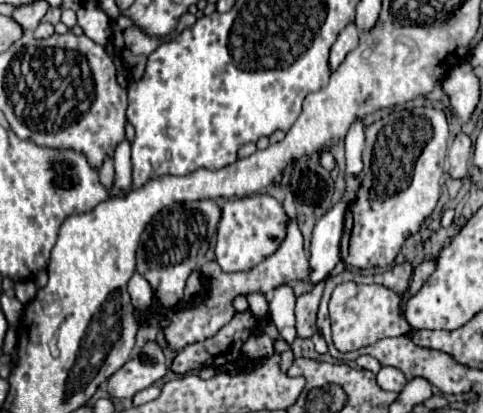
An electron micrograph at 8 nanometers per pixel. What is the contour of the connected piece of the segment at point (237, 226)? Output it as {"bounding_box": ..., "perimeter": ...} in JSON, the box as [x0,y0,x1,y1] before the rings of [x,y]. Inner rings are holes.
{"bounding_box":[216,195,290,271],"perimeter":[[[246,195],[242,199],[226,201],[222,207],[222,217],[218,223],[218,241],[216,241],[216,261],[222,271],[248,271],[256,267],[264,257],[270,257],[280,247],[288,233],[290,217],[284,213],[280,201],[272,195]]]}

